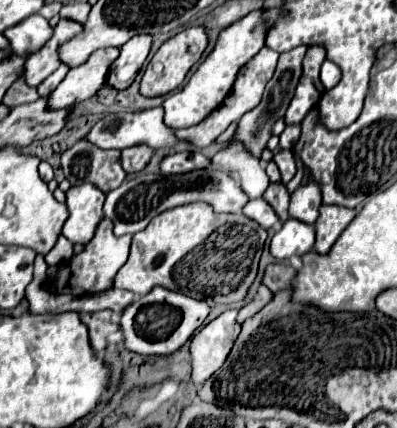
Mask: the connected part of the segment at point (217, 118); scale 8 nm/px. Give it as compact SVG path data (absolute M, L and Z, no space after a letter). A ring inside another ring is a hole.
M262 47L262 49L258 51L258 55L256 55L256 57L252 57L252 59L250 59L250 63L248 63L248 65L244 65L244 67L240 69L238 79L236 79L234 87L232 87L232 91L228 93L228 97L222 101L222 105L220 105L214 113L210 113L210 115L208 115L208 119L200 121L196 127L176 129L176 133L174 133L174 135L176 135L176 139L180 139L180 141L188 141L190 145L194 145L194 147L198 147L198 149L208 147L212 141L216 141L216 137L218 137L220 133L224 133L224 131L228 129L228 125L230 125L230 123L238 121L246 111L254 109L254 107L260 103L262 93L264 93L264 87L266 87L266 83L268 83L268 81L272 79L272 75L274 75L276 61L278 61L278 53L276 53L274 49L270 49L270 47Z

